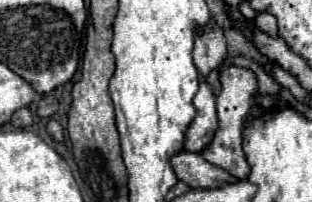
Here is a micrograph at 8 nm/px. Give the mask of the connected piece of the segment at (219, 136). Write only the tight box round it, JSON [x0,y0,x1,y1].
[200,67,282,179]

